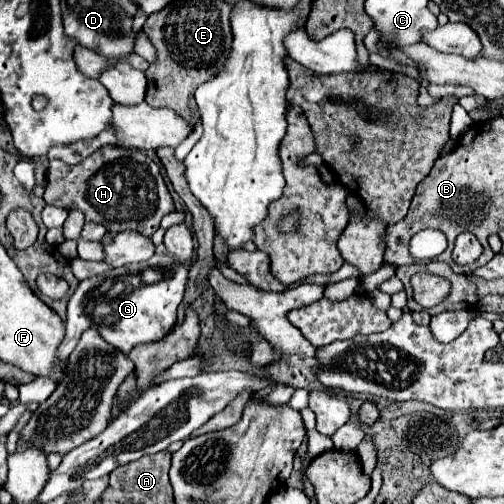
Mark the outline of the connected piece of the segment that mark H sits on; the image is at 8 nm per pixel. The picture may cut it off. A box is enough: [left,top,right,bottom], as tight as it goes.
[43,145,175,237]

